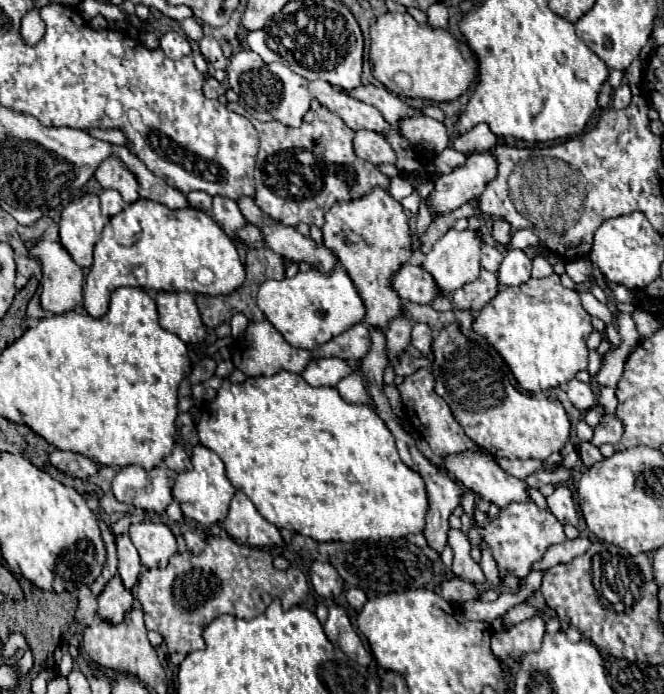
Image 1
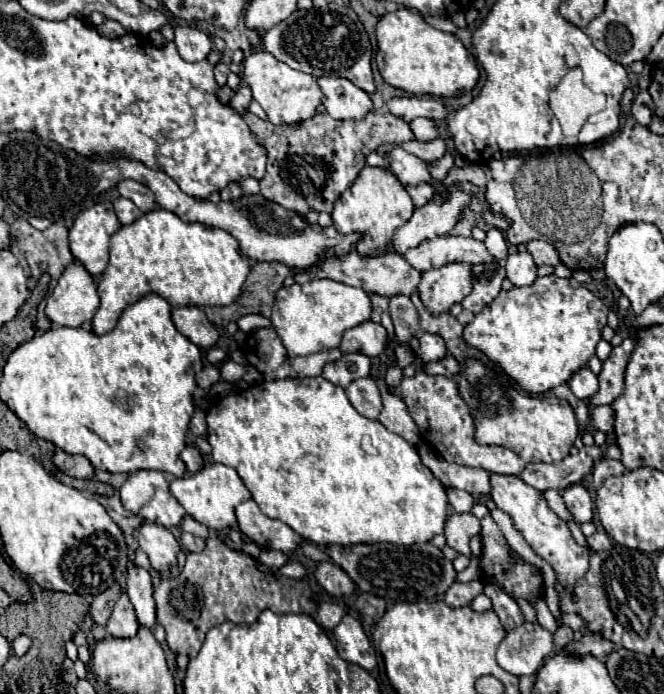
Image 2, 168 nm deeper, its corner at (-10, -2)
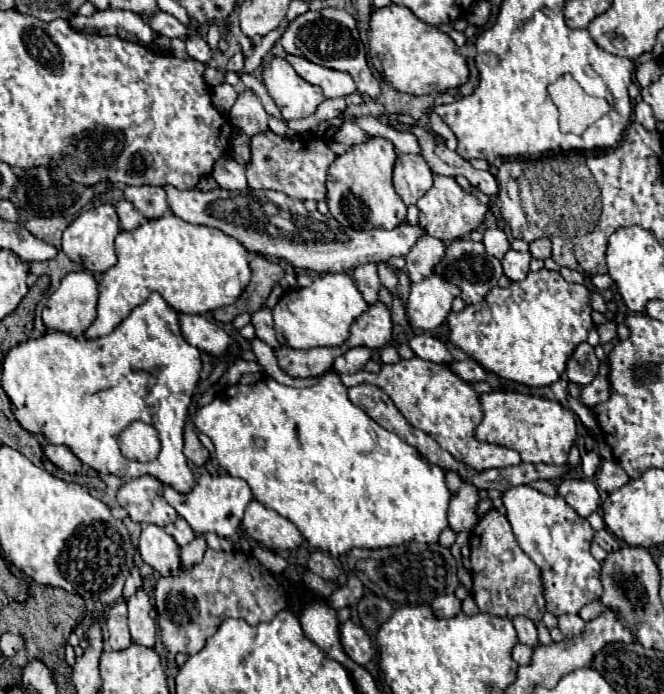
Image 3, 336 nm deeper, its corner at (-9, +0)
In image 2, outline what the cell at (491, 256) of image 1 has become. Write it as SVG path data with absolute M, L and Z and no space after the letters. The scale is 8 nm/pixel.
M437 237L435 241L425 241L415 249L409 249L405 259L411 267L425 273L433 267L441 267L445 263L479 263L493 261L485 243L463 237Z

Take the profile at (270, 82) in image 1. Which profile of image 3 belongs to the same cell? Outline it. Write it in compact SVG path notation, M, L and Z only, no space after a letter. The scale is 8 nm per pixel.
M270 55L262 67L262 83L274 99L284 121L302 119L316 111L324 101L322 89L306 83L284 57Z

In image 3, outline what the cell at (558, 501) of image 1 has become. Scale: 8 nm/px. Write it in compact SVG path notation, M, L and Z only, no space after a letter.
M564 479L558 485L558 495L584 519L590 513L594 513L600 503L600 495L596 487L590 481L582 481L582 479Z

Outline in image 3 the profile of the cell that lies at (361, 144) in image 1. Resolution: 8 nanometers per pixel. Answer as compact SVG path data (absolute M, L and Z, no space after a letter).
M400 153L394 167L394 189L406 205L416 203L432 187L432 171L422 155Z

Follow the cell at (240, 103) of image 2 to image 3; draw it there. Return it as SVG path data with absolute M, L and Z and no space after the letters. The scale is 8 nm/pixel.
M246 89L236 99L230 111L230 121L234 127L242 129L250 137L268 129L268 113L264 111L260 97L252 89Z

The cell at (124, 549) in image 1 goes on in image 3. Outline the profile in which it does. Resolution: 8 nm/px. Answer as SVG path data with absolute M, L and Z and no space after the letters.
M140 587L130 599L128 599L128 625L132 641L144 647L154 647L156 641L156 623L150 617L150 611L154 609L150 601L150 591L146 587Z

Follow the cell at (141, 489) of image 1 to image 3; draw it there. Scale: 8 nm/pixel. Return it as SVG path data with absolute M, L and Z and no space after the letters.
M152 475L126 481L118 489L116 497L136 523L154 523L158 527L166 527L178 519L178 513L162 495L162 483Z

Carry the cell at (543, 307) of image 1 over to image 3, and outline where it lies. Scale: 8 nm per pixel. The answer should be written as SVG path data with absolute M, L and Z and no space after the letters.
M540 269L506 289L494 287L480 303L446 317L450 341L484 369L528 387L546 387L560 379L578 343L586 341L592 323L592 293L586 285L568 283L558 271Z

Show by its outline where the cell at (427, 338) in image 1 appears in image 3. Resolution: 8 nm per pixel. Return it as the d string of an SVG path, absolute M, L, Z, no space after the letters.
M430 333L416 335L410 341L410 347L416 353L416 357L420 357L424 361L432 361L432 363L440 363L440 365L448 365L452 361L452 355L450 355L446 343L442 343L438 337L434 337Z

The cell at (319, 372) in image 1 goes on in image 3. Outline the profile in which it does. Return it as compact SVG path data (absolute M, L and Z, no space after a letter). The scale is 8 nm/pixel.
M356 347L356 349L348 349L344 355L340 355L334 361L334 371L340 375L352 375L364 369L366 361L370 359L370 349L368 347Z

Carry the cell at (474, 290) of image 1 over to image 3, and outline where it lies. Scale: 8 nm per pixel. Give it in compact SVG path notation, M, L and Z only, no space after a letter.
M456 239L456 241L448 243L448 251L446 251L442 263L438 267L434 267L434 273L438 273L438 275L444 273L446 279L450 279L454 285L458 285L462 289L462 295L460 295L462 301L466 305L474 305L474 303L480 303L492 287L496 287L498 279L502 277L502 265L496 257L486 253L482 243L474 243L470 239Z

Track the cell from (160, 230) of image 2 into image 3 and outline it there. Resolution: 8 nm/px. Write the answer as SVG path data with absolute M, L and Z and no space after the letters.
M164 215L158 219L148 219L146 223L142 223L140 227L136 227L134 231L120 231L116 235L116 265L110 267L100 285L100 299L98 299L98 317L96 321L88 327L86 337L88 339L96 339L96 337L104 337L108 333L114 331L114 327L118 323L122 323L122 319L128 317L128 313L136 307L142 305L152 291L158 291L164 301L178 313L208 313L212 309L224 307L224 305L232 305L240 293L244 291L244 287L250 281L250 267L248 267L248 251L242 247L242 243L238 243L238 239L218 231L218 229L210 229L210 227L202 227L202 225L190 225L182 219L178 219L176 215Z

